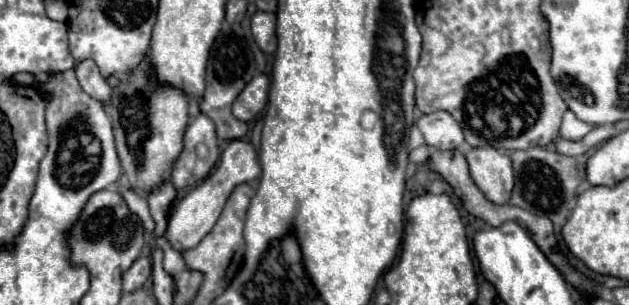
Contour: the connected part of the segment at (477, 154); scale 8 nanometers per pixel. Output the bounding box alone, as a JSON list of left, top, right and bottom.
[466,146,514,204]

